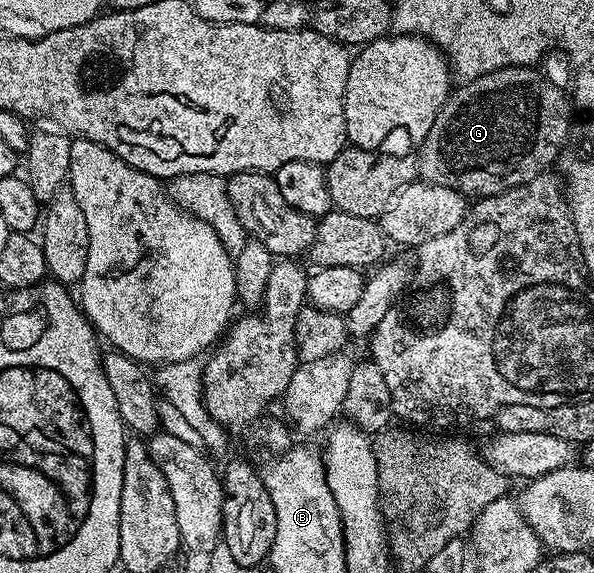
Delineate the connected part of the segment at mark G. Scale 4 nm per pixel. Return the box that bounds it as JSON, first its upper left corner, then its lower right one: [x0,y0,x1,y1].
[417,66,575,198]

